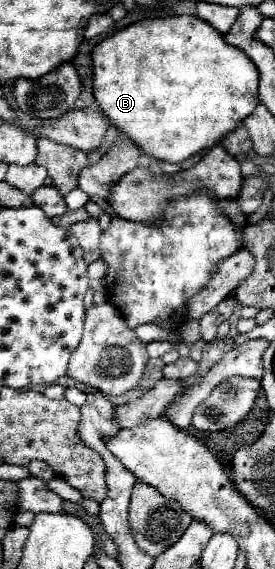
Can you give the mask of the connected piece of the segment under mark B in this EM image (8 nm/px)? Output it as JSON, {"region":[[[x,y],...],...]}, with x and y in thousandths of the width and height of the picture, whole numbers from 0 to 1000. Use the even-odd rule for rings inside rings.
{"region":[[[716,28],[535,32],[469,42],[367,70],[338,91],[338,165],[367,197],[455,232],[549,278],[665,285],[724,264],[767,260],[818,236],[855,228],[942,183],[927,112],[855,81],[833,81],[767,42]]]}

